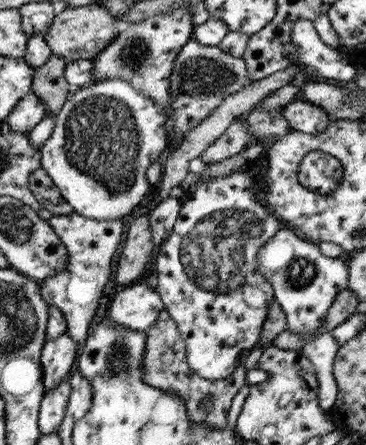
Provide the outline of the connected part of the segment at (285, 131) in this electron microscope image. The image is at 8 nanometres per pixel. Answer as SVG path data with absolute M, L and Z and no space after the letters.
M254 106L244 117L244 121L246 121L250 138L265 141L265 144L289 135L293 130L288 118L284 116L284 107L268 110L261 106Z

